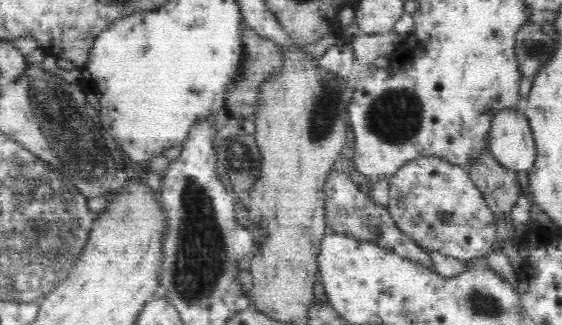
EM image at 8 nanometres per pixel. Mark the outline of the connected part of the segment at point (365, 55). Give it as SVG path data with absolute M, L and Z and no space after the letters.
M394 29L382 34L359 35L351 42L355 60L368 62L370 66L374 66L375 59L385 53L390 54L405 37L406 35L396 34Z

